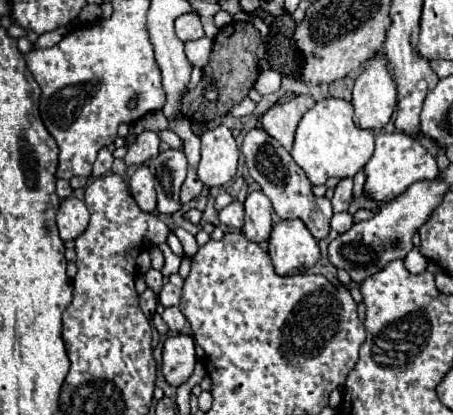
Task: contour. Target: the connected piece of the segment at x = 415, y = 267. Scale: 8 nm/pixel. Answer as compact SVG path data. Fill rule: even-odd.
M411 249L409 255L405 257L405 267L409 269L409 273L417 275L417 273L423 273L427 269L427 259L419 253L419 249Z

